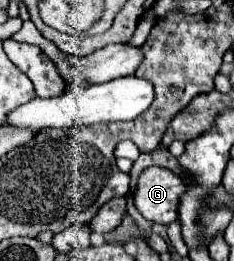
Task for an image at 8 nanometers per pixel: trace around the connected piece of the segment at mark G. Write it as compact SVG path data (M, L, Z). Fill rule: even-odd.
M147 167L139 175L135 207L145 219L169 225L179 219L179 201L185 191L185 181L171 169Z

